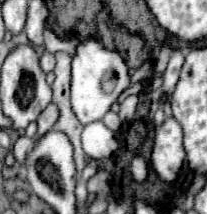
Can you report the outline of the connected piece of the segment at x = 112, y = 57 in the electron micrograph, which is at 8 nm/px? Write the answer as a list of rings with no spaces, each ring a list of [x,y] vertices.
[[[95,37],[77,41],[75,55],[71,59],[71,109],[83,125],[101,121],[103,115],[111,109],[111,105],[129,85],[131,85],[131,73],[119,51],[107,49]]]

